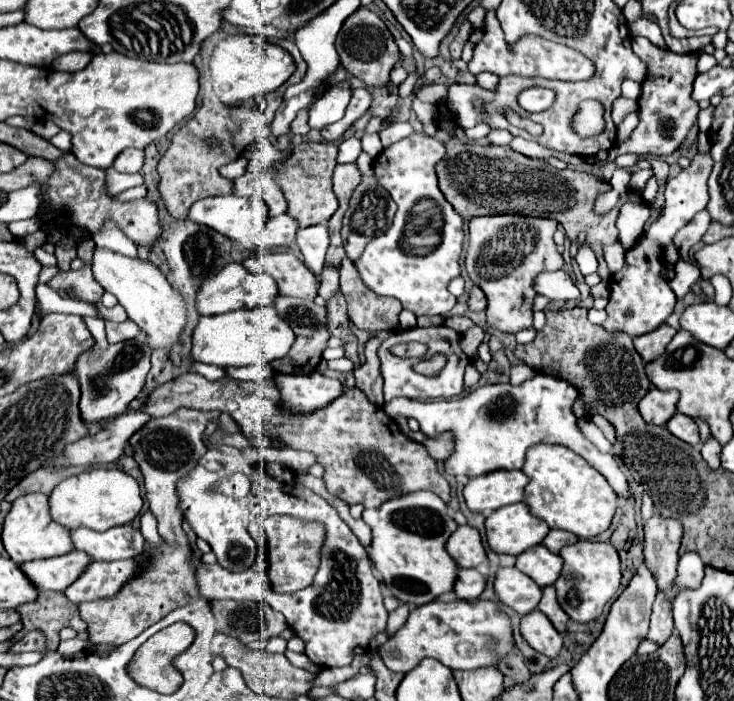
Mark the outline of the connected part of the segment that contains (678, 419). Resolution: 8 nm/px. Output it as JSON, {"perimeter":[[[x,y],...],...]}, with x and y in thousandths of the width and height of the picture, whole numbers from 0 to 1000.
{"perimeter":[[[921,588],[921,591],[907,602],[907,611],[910,611],[921,625],[926,625],[926,628],[943,633],[943,636],[948,636],[948,633],[954,631],[954,625],[951,625],[951,608],[948,608],[948,602],[946,602],[943,596],[937,596],[935,591]]]}

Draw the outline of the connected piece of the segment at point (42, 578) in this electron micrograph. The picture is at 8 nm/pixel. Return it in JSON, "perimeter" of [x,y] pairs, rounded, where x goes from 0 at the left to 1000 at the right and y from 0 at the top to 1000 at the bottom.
{"perimeter":[[[101,785],[76,796],[33,802],[27,805],[27,813],[52,842],[84,845],[114,816],[120,802],[120,790]]]}

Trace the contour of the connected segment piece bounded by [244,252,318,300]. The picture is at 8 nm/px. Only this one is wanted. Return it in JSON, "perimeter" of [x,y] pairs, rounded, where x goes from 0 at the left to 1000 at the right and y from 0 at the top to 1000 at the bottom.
{"perimeter":[[[373,359],[341,365],[332,371],[335,385],[343,391],[365,391],[376,399],[381,422],[403,422],[428,428],[433,419],[431,394],[398,359]]]}

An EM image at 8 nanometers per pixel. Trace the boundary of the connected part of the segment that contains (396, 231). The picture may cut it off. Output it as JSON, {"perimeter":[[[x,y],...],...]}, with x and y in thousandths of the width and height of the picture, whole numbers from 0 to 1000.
{"perimeter":[[[564,188],[545,203],[526,208],[507,234],[512,257],[531,274],[542,302],[537,322],[499,351],[485,382],[501,411],[512,419],[542,425],[548,437],[561,442],[567,451],[602,451],[621,434],[621,425],[610,417],[610,402],[627,391],[624,368],[629,362],[632,317],[597,268],[594,234],[606,218],[602,203]]]}

